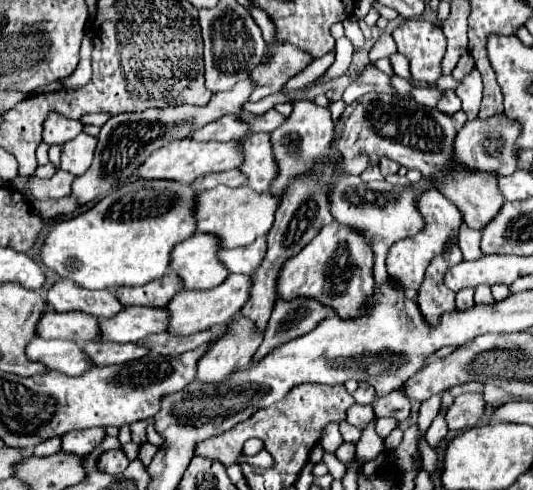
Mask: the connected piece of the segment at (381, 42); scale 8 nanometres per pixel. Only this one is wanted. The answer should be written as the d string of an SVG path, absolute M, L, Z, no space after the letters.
M384 33L380 39L372 46L368 56L370 62L374 63L378 59L387 58L396 52L396 44L392 36Z

